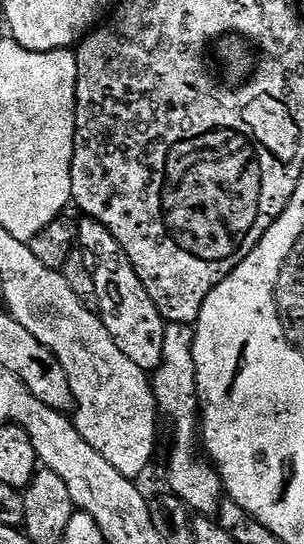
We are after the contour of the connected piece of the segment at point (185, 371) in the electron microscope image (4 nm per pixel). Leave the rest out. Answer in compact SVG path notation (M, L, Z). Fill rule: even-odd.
M167 324L164 331L164 359L160 359L160 367L153 370L152 384L159 414L165 420L167 417L168 420L174 421L174 445L178 450L175 451L170 461L169 492L176 494L195 514L211 519L217 518L218 508L224 500L224 490L222 477L219 476L217 469L205 456L200 455L200 402L194 362L194 329L191 326Z

